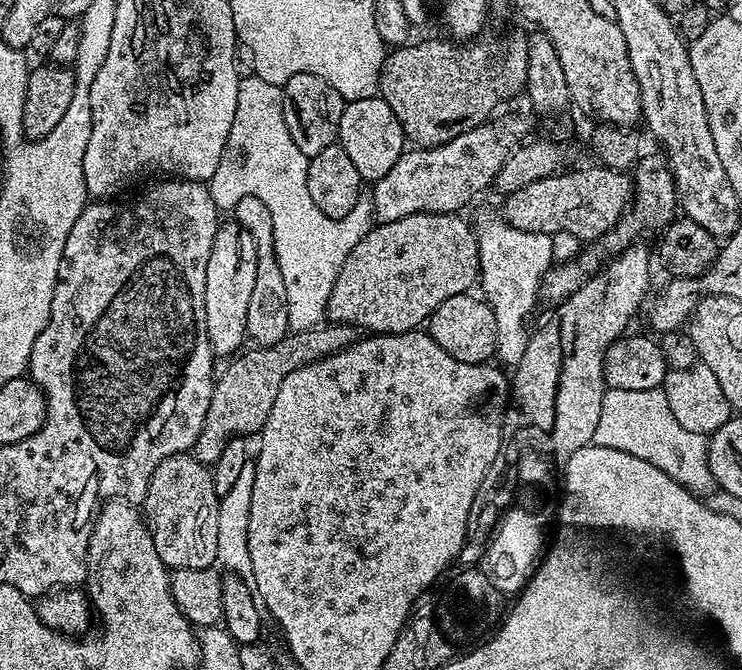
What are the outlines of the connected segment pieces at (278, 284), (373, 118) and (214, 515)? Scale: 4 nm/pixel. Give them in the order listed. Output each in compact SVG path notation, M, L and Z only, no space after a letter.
M241 195L236 204L235 223L250 230L254 238L254 250L258 250L258 278L254 278L254 291L250 293L250 306L246 306L247 339L253 345L269 348L289 335L288 307L286 306L286 282L282 282L282 270L276 261L274 250L274 218L266 210L266 202L253 196Z
M379 94L370 98L358 98L347 101L342 110L342 122L338 126L338 142L342 150L354 162L361 181L375 182L393 168L394 162L406 150L406 137L398 118L394 118L394 110Z
M191 454L166 458L154 470L144 495L142 515L152 532L154 550L169 570L202 570L216 564L218 554L218 506L220 497L214 490L209 465L198 462Z

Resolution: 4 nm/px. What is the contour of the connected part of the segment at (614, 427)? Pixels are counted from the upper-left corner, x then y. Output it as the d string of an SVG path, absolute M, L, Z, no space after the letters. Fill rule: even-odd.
M608 388L602 398L602 414L598 417L598 426L594 429L592 443L606 446L614 450L622 450L626 454L634 454L634 458L642 458L642 462L650 462L650 466L658 466L662 474L670 474L674 482L694 493L705 494L712 491L714 481L710 474L708 461L708 437L694 434L694 430L686 430L678 418L670 411L670 402L660 388L654 390L614 390Z

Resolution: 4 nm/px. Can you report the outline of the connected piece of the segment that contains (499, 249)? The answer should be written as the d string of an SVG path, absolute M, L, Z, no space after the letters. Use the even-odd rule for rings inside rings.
M480 212L476 220L474 219L480 259L478 288L481 288L479 291L494 310L496 356L501 360L499 363L515 366L522 362L522 354L526 354L530 332L530 328L527 328L528 319L531 318L536 303L541 303L544 276L554 264L554 259L552 260L554 240L553 237L541 232L518 230L518 226L497 216L492 212Z

